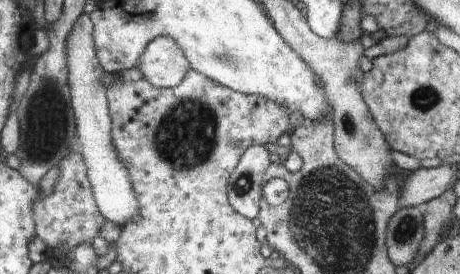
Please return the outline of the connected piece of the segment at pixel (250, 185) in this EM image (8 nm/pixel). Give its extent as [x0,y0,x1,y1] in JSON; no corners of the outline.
[226,144,271,221]

